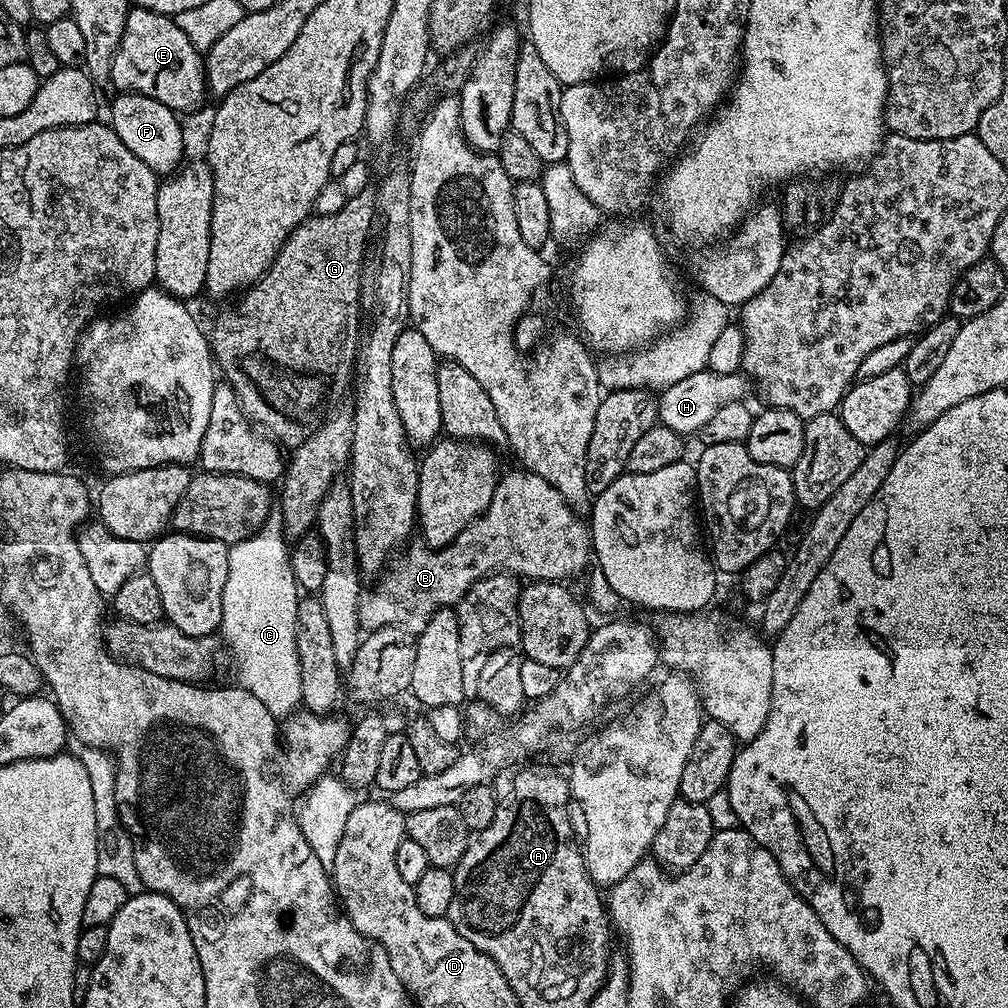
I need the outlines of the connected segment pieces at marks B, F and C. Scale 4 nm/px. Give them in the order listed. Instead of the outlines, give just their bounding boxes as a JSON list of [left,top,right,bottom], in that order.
[[358,470,590,632],[110,92,185,177],[218,510,302,718]]

